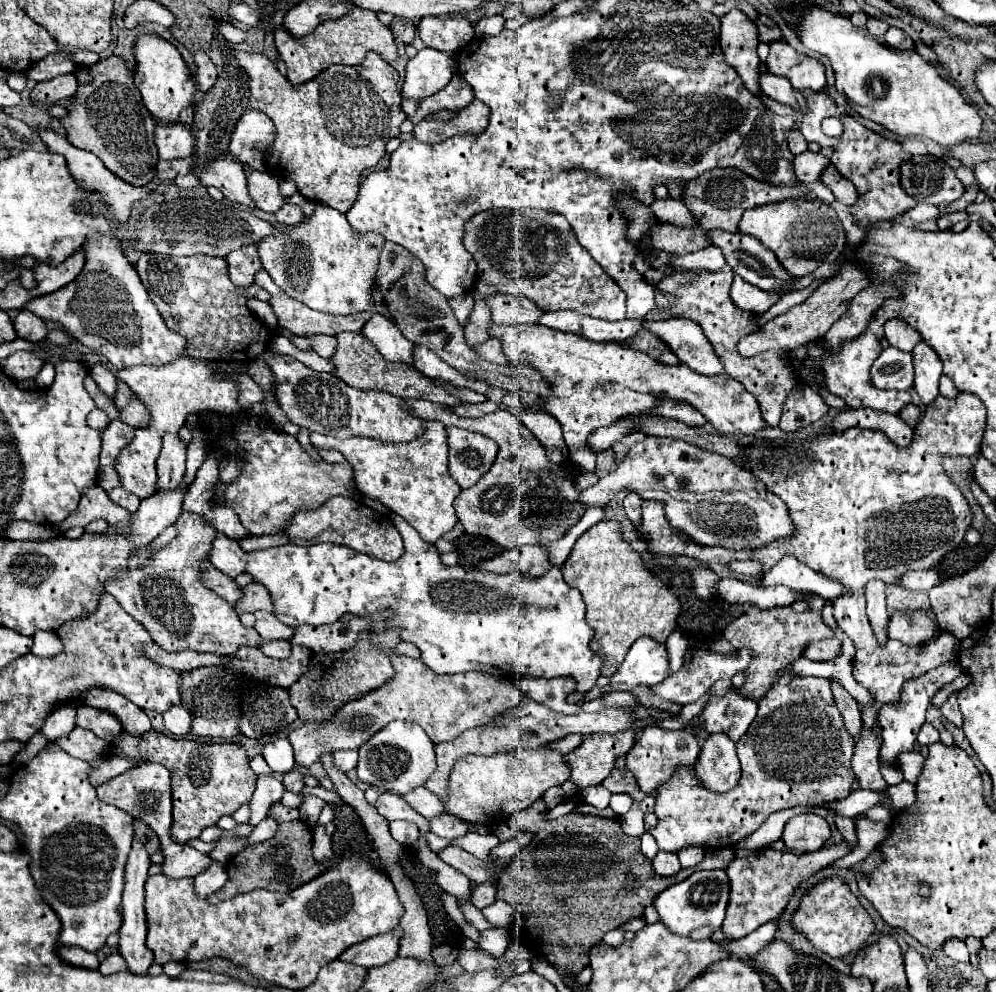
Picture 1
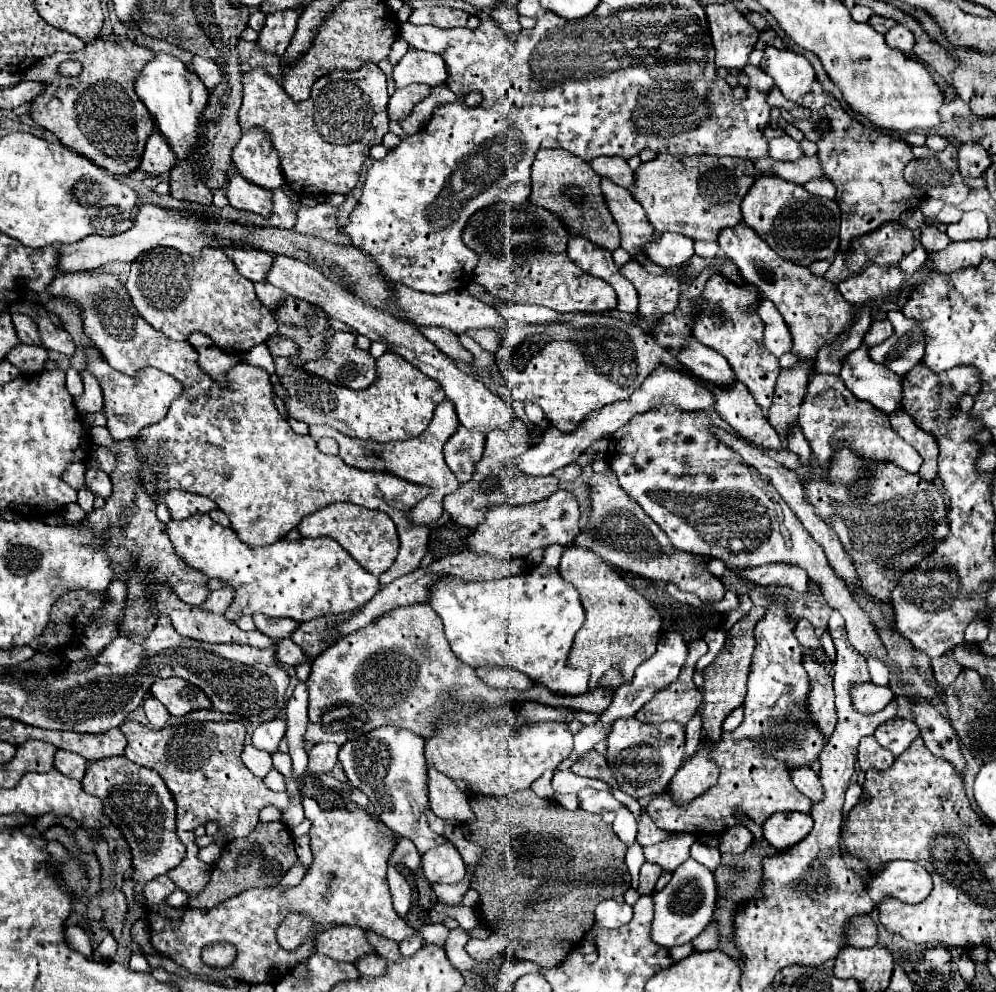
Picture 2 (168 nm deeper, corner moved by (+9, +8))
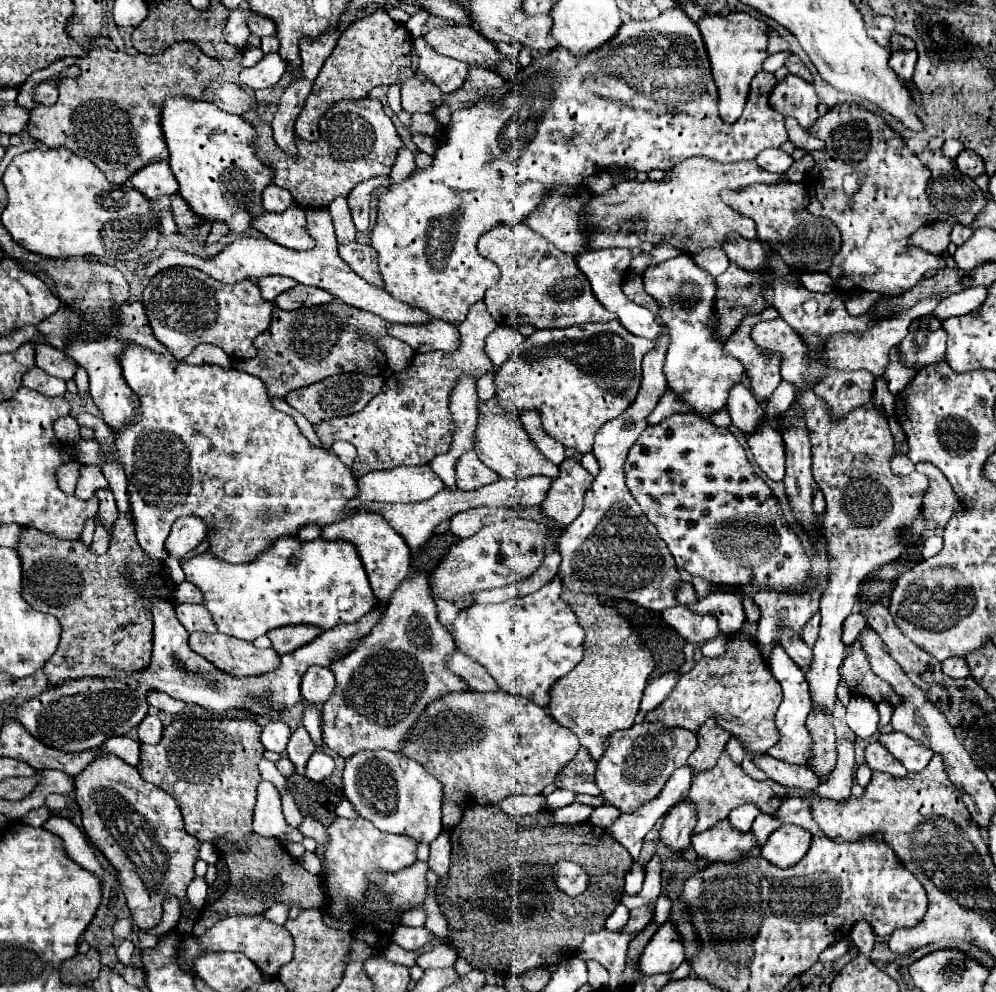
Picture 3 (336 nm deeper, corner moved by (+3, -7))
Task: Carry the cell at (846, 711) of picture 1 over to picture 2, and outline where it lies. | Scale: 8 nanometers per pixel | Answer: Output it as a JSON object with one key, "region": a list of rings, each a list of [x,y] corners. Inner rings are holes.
{"region":[[[804,649],[804,663],[806,673],[812,679],[812,691],[810,691],[810,713],[818,721],[818,727],[826,737],[830,737],[836,729],[838,717],[834,707],[834,689],[832,689],[832,677],[816,665],[812,659],[812,649]]]}

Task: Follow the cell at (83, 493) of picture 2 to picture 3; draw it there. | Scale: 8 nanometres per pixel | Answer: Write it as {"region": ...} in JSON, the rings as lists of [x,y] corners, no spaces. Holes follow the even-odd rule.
{"region":[[[80,466],[80,478],[76,484],[76,496],[88,500],[98,488],[106,488],[108,482],[98,466]]]}

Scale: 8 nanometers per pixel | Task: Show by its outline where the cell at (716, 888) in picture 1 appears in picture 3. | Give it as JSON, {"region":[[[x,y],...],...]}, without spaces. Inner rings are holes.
{"region":[[[666,922],[652,936],[648,946],[640,956],[640,972],[646,976],[674,972],[684,962],[684,950],[680,934],[674,926]]]}

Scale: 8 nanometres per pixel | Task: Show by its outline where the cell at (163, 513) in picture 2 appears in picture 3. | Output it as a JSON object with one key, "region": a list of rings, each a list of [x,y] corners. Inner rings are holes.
{"region":[[[169,555],[164,562],[164,566],[170,575],[174,586],[177,586],[185,580],[185,575],[178,558],[174,558],[174,556]]]}

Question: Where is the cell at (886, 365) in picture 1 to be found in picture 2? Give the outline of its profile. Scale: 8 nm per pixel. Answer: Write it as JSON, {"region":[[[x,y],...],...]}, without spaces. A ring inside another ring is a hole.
{"region":[[[888,311],[888,321],[894,325],[894,337],[870,347],[870,359],[886,365],[896,375],[904,377],[924,355],[924,337],[918,321],[904,317],[900,311]]]}

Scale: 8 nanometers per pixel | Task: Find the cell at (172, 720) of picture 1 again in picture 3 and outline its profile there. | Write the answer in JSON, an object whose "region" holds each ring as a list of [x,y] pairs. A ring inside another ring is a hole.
{"region":[[[146,716],[140,724],[138,724],[138,740],[142,744],[158,744],[160,742],[160,736],[162,736],[162,728],[164,724],[160,722],[158,716]]]}

